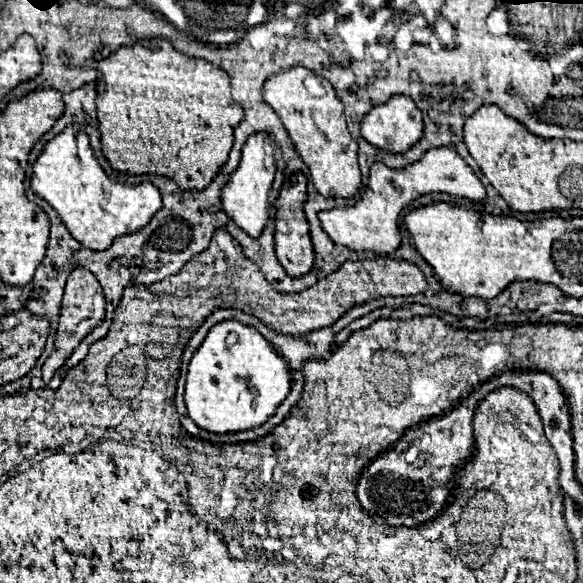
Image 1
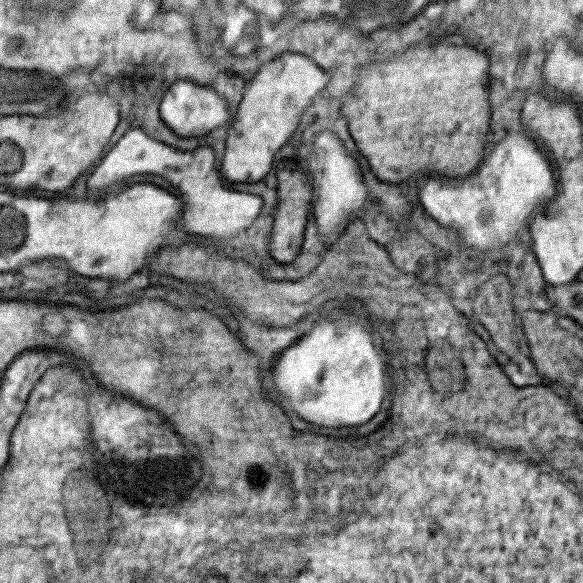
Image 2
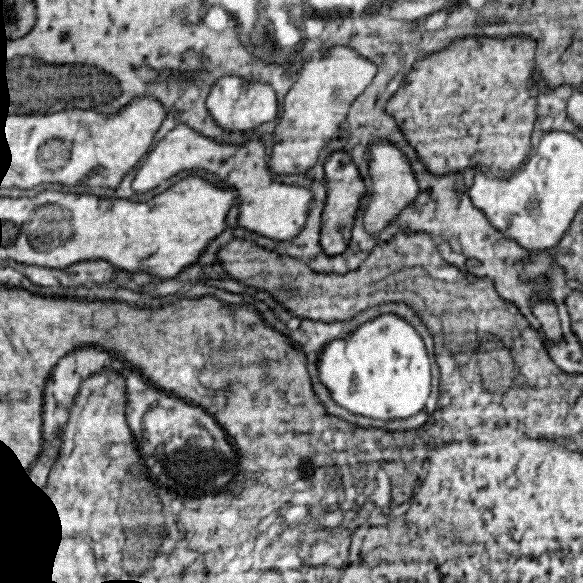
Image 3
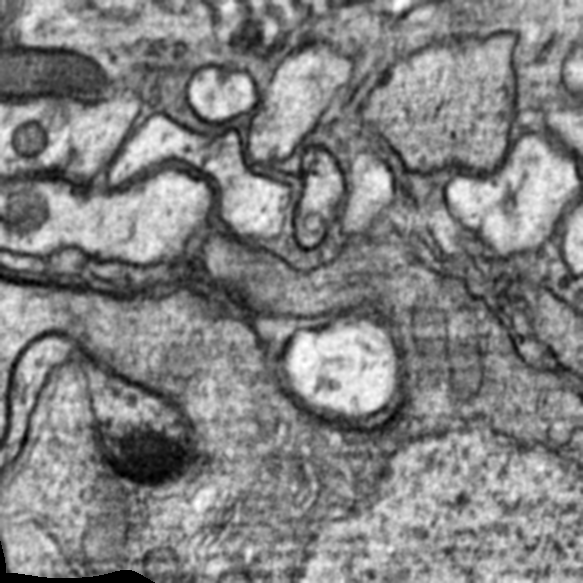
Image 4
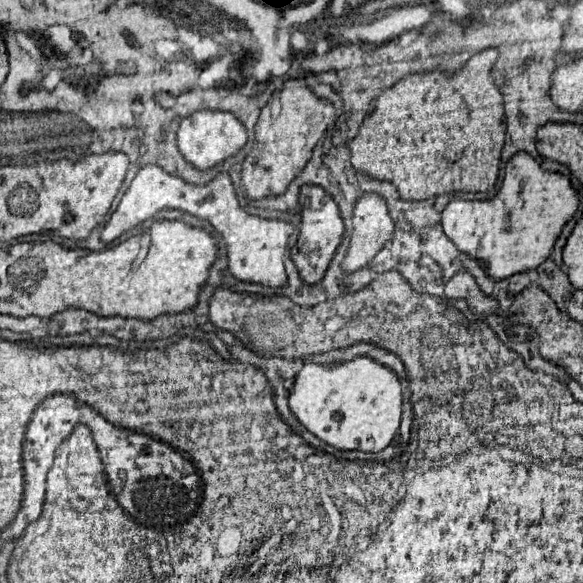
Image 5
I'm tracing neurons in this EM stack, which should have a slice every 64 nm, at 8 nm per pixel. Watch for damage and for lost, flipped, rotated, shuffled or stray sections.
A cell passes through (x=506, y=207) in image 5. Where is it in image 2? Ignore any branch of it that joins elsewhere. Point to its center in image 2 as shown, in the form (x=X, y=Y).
(x=485, y=212)

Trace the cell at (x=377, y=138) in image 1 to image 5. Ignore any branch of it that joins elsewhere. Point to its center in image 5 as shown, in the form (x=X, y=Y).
(x=206, y=138)

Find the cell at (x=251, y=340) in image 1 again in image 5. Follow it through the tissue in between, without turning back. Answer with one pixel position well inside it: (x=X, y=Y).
(x=358, y=406)

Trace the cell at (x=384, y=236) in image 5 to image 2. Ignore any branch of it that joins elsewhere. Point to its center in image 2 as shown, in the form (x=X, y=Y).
(x=342, y=189)

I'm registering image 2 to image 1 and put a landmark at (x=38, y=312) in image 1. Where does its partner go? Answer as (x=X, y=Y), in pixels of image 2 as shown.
(x=536, y=310)

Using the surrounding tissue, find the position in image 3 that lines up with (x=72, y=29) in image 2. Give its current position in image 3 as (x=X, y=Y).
(x=117, y=24)

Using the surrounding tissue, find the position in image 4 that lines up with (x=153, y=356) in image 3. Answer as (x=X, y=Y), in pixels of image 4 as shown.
(x=123, y=343)

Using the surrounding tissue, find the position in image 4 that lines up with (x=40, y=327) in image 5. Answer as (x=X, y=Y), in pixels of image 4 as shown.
(x=36, y=267)

